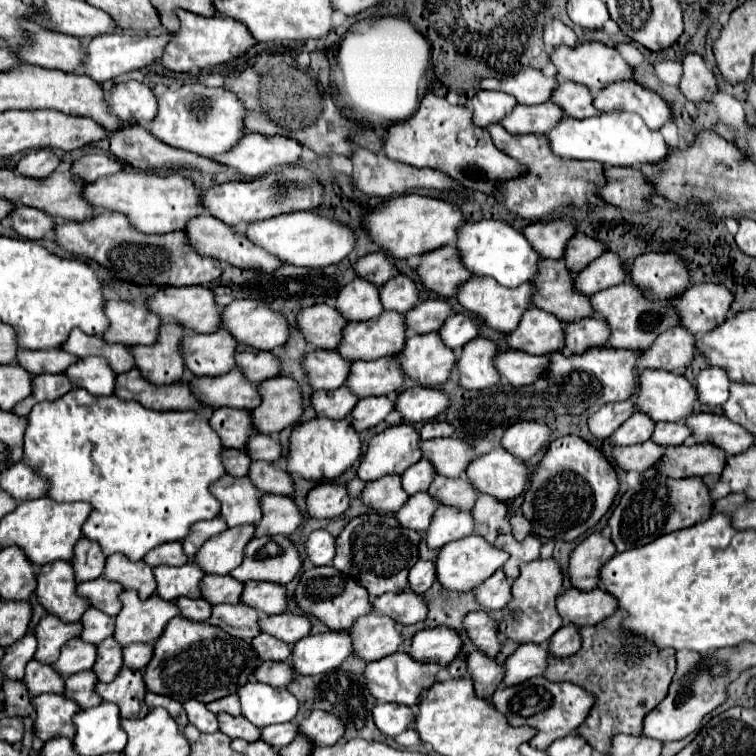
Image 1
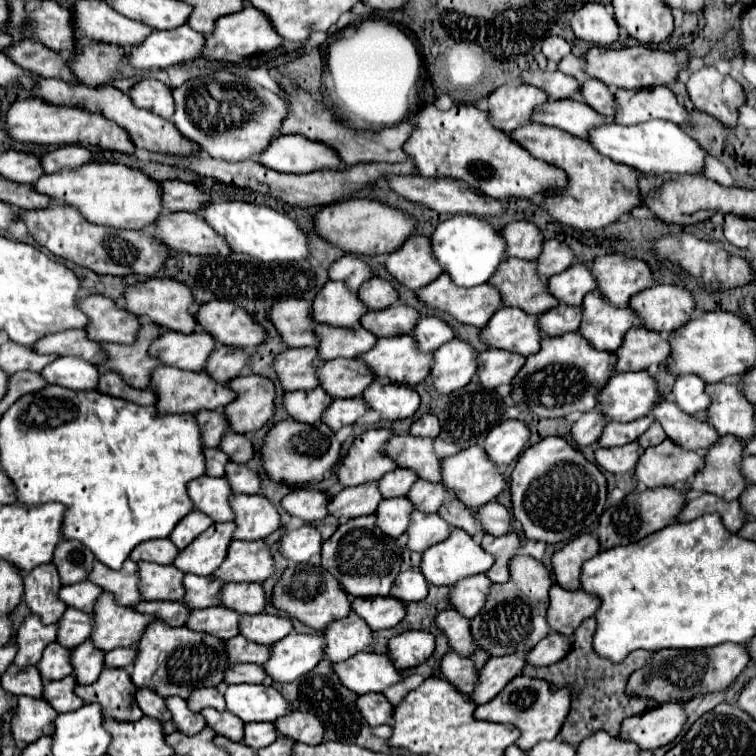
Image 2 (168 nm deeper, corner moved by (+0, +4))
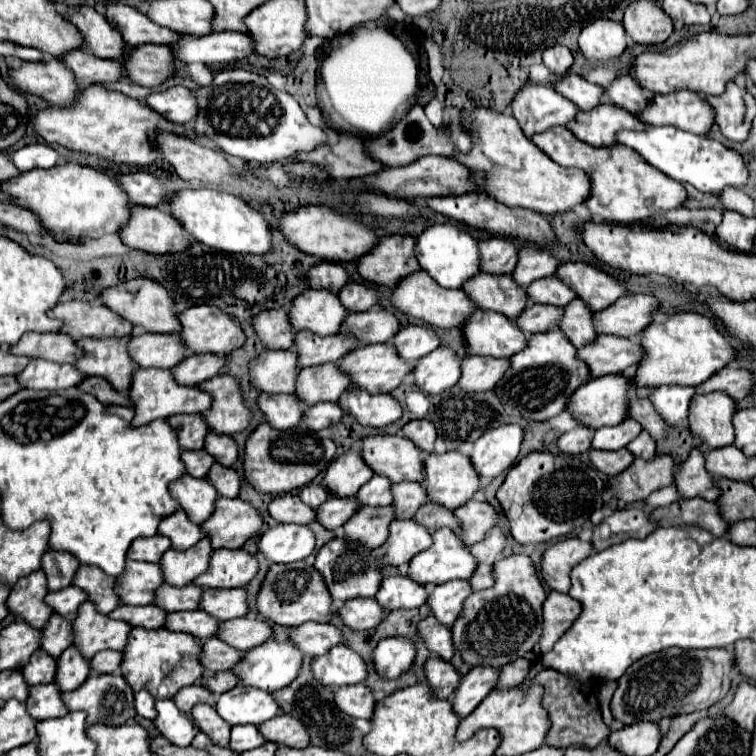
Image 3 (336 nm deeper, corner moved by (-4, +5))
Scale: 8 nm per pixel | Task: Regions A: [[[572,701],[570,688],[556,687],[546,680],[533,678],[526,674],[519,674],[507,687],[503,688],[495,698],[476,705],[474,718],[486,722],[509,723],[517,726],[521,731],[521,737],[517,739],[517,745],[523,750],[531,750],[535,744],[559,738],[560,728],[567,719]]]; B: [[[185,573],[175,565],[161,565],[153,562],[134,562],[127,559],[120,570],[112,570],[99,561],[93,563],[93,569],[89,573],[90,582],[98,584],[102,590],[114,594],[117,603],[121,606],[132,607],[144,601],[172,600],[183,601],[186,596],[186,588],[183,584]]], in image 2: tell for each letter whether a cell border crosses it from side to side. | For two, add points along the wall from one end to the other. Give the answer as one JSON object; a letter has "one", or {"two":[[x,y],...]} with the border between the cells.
{"A":"one","B":{"two":[[138,563],[139,588],[144,600]]}}

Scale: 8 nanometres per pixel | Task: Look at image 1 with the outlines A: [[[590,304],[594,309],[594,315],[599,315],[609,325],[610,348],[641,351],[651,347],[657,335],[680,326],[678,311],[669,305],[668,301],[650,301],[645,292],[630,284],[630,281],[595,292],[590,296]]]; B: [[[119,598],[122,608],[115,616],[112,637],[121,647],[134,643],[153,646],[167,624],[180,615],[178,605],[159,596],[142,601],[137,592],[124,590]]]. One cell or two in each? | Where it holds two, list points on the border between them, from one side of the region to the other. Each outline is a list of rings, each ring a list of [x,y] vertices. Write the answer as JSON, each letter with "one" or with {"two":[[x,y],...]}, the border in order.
{"A":"one","B":"one"}

